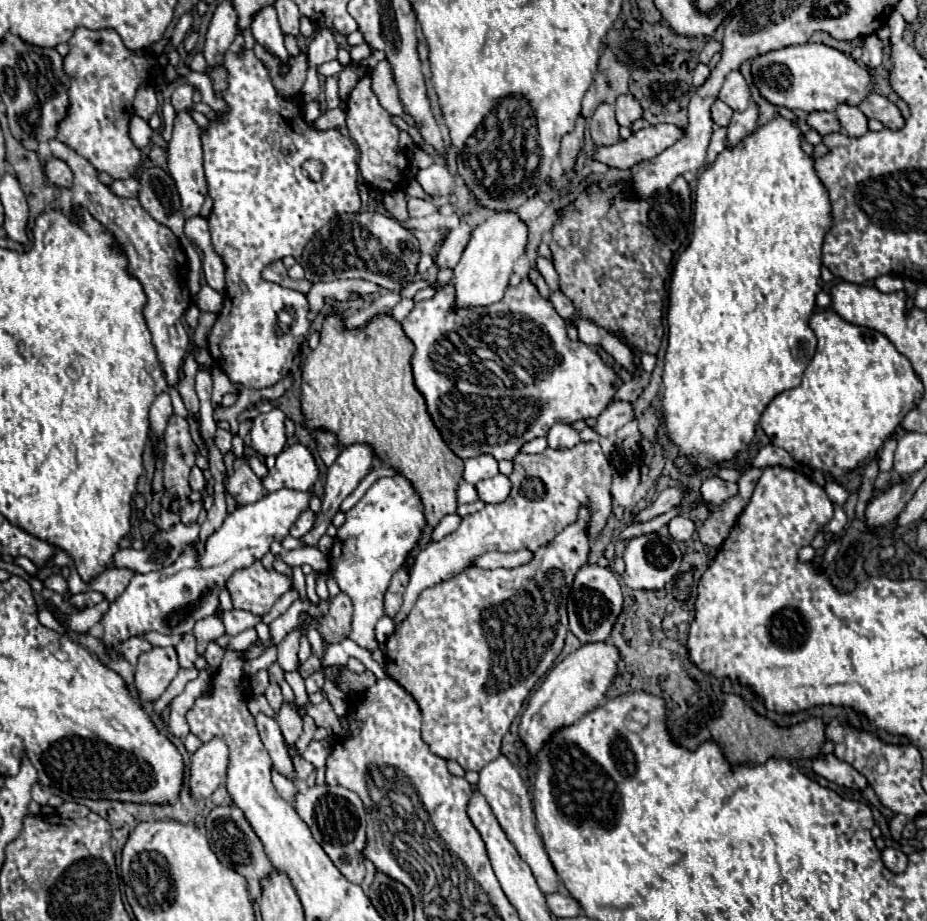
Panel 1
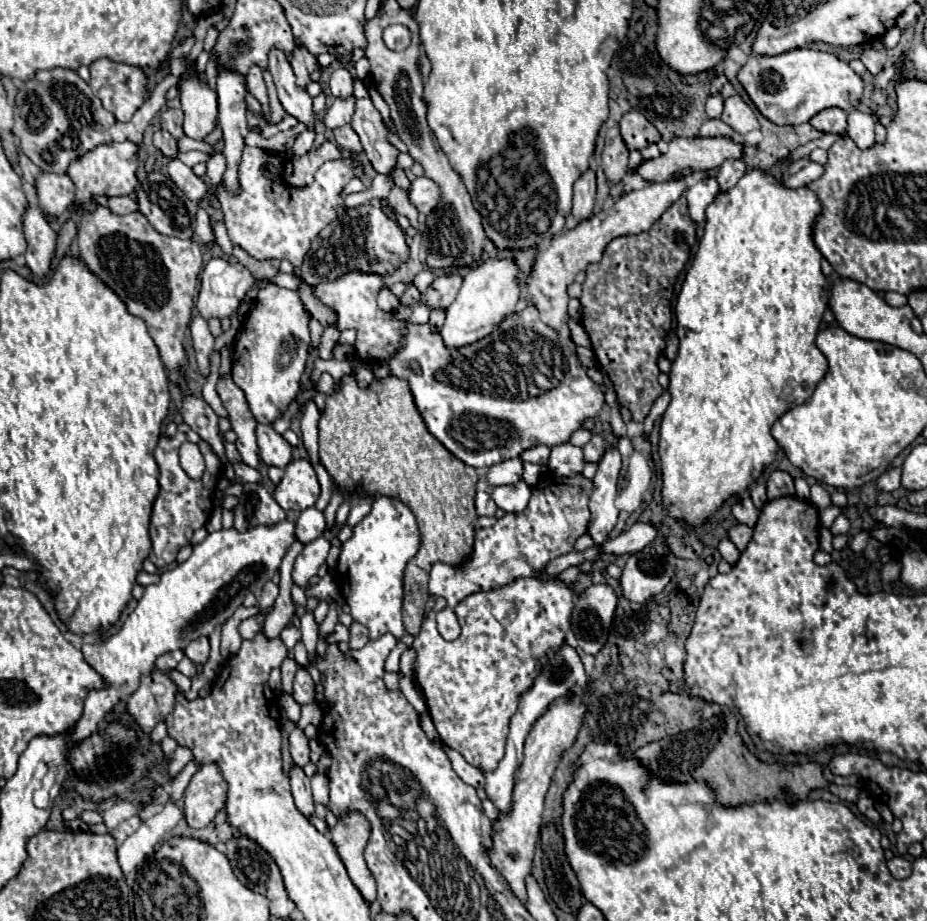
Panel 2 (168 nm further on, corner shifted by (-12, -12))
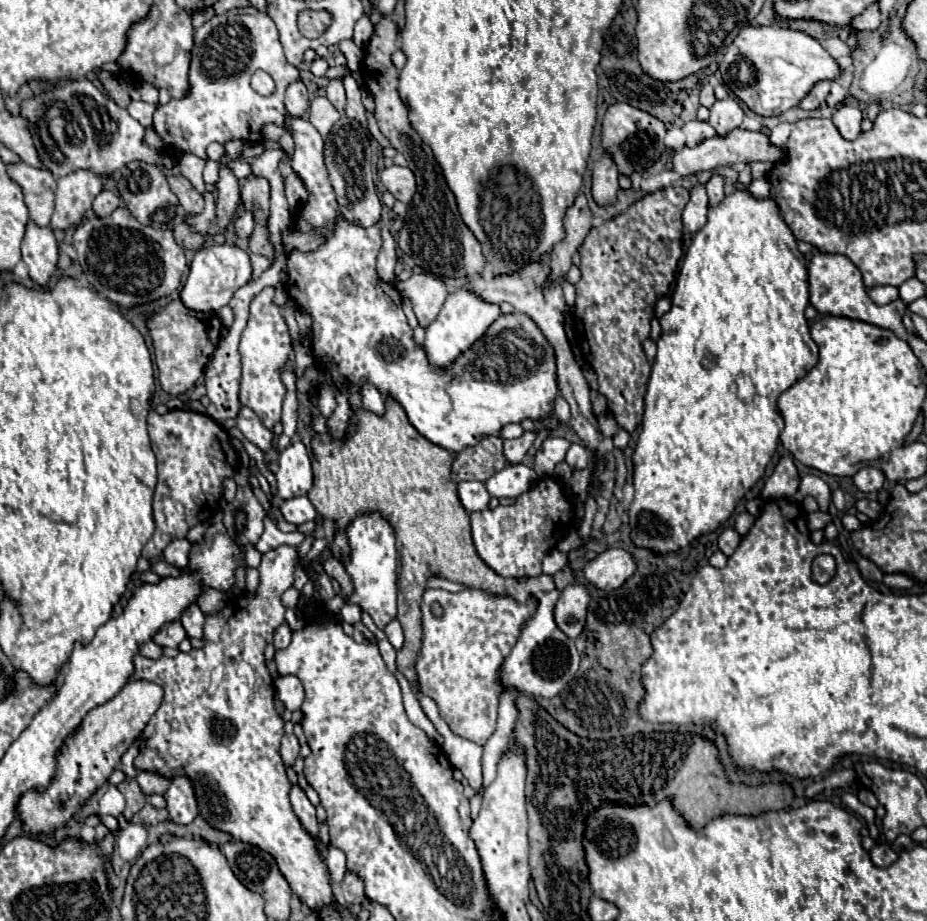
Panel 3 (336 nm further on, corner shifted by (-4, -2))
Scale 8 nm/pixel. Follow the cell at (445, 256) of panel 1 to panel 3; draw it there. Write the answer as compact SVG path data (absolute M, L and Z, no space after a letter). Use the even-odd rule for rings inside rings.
M414 273L408 281L398 283L398 291L402 297L412 301L414 313L422 327L428 327L436 319L448 295L446 283L430 273Z

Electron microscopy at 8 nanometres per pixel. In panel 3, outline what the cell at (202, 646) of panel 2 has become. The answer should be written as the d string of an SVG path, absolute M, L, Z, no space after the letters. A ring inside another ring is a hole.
M190 605L184 613L182 613L182 625L188 633L188 637L202 637L204 635L204 615L200 611L198 605Z

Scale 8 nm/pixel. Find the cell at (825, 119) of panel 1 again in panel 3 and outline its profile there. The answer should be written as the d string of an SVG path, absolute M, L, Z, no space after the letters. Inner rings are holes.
M820 81L814 85L814 89L802 99L800 107L802 109L818 109L822 105L826 105L826 97L830 93L830 81Z

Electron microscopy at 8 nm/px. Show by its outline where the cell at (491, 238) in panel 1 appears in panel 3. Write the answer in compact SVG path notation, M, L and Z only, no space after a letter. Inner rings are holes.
M458 287L454 293L450 293L446 297L438 317L426 329L424 347L426 347L430 363L438 365L438 367L448 367L462 351L466 351L478 337L482 337L486 333L490 323L496 321L500 313L502 313L500 305L478 299L478 295L474 295L474 291L470 291L468 287Z

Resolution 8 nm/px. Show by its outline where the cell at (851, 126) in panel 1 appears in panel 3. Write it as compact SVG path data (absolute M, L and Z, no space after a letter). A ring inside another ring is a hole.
M846 105L842 109L838 109L834 115L832 115L832 121L834 125L838 127L840 135L848 141L856 139L860 135L860 123L862 123L862 111L858 105Z

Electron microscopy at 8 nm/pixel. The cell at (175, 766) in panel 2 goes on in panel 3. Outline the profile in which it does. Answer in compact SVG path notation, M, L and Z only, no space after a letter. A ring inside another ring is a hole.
M138 771L136 781L140 783L144 795L152 795L152 793L164 793L170 787L170 779L166 779L164 775L158 775L156 771Z

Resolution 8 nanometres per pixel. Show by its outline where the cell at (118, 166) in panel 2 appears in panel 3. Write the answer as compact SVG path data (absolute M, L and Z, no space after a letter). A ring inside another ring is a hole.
M72 171L58 179L56 207L52 215L52 229L76 227L84 215L92 209L92 197L96 197L108 181L108 175L94 175L94 171Z

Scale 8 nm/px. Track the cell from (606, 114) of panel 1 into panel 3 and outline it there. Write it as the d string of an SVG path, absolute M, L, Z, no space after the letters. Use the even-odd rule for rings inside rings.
M602 151L602 157L594 163L592 169L592 195L600 205L608 205L616 199L618 191L618 167L614 167L614 159Z

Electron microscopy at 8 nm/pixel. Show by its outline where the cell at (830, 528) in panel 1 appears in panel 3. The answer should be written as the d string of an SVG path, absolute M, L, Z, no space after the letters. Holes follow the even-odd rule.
M814 511L814 513L808 515L808 527L810 527L810 531L824 529L830 521L832 521L832 515L828 511Z

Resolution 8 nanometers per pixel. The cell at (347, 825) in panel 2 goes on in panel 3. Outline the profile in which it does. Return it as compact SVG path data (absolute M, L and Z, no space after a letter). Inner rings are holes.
M346 871L346 877L342 881L342 895L346 903L362 903L366 899L364 895L364 883L354 875L354 871Z

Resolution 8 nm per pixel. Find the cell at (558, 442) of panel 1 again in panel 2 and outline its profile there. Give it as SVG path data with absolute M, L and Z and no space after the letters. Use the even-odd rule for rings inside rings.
M570 443L556 445L550 451L548 467L550 467L552 473L556 473L560 477L574 477L574 475L578 475L584 469L582 449L580 447L574 447Z

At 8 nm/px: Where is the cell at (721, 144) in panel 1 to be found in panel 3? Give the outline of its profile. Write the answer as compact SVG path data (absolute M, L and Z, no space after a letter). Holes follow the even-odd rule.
M696 183L696 185L690 189L690 201L688 201L688 205L684 207L684 215L682 215L686 237L692 237L698 229L702 229L702 227L706 225L706 221L708 221L706 213L708 213L706 187L704 187L702 183Z

